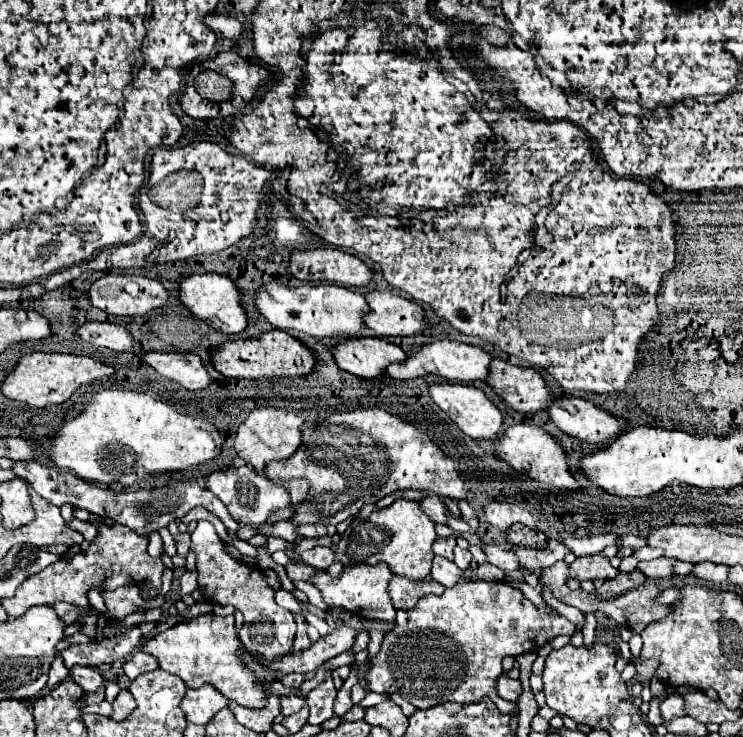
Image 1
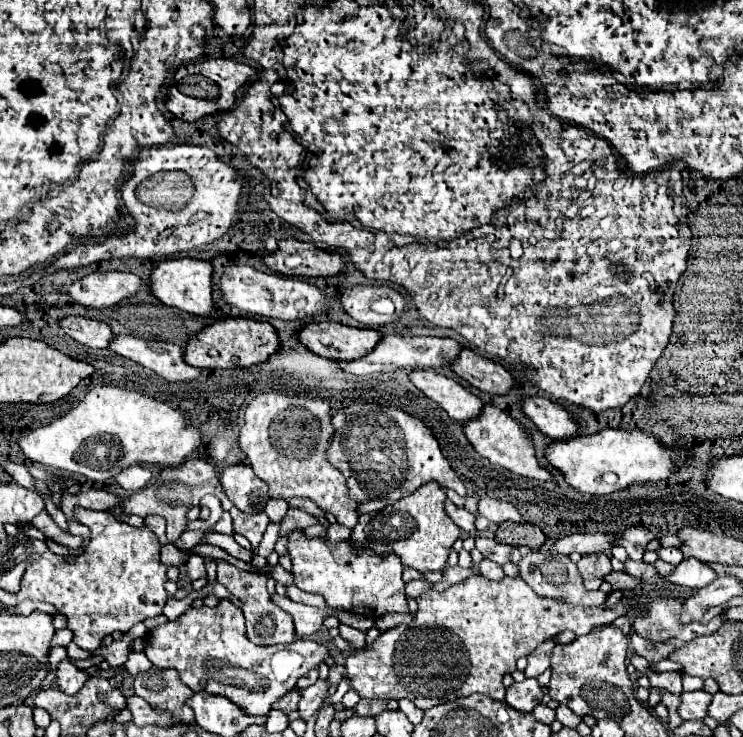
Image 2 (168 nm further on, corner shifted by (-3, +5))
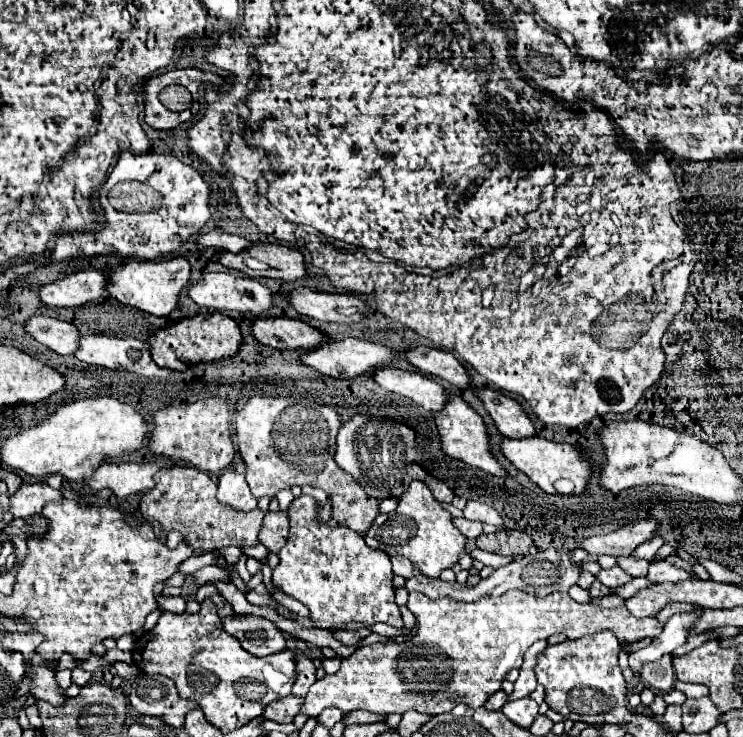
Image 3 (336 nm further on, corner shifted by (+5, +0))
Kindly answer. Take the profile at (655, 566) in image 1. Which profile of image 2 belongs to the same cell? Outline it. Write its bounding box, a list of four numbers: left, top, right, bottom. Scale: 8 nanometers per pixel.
[624,558,658,580]

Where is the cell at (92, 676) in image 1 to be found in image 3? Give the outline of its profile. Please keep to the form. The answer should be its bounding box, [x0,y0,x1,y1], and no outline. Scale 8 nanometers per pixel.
[30,667,66,705]

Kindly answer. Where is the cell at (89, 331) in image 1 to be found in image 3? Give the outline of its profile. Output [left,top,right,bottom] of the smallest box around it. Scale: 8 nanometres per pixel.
[26,315,82,355]

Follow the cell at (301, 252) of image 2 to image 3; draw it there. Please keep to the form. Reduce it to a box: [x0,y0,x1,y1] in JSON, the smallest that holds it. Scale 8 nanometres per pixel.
[222,243,306,281]

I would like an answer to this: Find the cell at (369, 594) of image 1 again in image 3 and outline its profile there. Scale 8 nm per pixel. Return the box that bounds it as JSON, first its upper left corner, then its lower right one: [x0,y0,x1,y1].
[272,495,402,629]

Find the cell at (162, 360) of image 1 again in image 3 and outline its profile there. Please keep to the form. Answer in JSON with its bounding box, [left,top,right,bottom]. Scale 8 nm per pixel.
[76,335,174,379]

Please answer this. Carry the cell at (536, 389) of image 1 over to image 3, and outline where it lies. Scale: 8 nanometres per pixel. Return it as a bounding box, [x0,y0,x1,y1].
[406,347,472,389]

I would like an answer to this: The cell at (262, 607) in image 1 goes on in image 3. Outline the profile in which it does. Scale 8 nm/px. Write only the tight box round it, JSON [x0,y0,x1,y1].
[222,615,286,657]

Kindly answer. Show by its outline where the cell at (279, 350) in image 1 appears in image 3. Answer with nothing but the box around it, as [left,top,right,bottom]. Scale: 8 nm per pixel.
[150,313,242,371]

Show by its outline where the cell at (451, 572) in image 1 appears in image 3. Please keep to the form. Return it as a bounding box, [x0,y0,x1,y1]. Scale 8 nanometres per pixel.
[391,557,415,579]

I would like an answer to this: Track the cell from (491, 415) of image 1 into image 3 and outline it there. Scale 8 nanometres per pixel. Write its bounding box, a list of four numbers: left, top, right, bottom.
[374,367,448,413]

